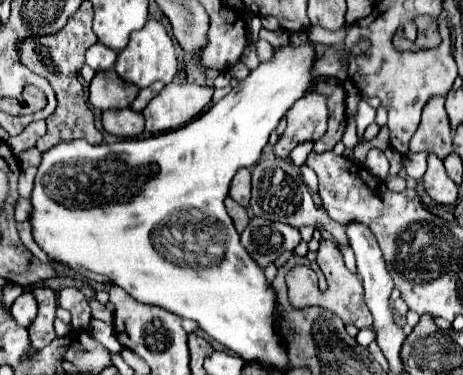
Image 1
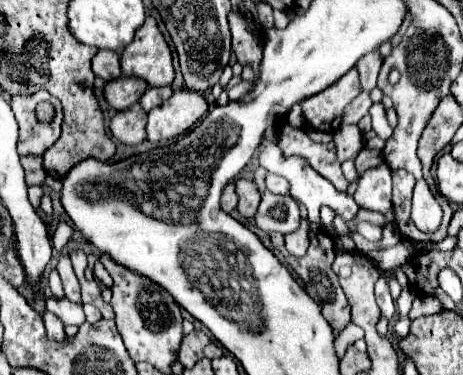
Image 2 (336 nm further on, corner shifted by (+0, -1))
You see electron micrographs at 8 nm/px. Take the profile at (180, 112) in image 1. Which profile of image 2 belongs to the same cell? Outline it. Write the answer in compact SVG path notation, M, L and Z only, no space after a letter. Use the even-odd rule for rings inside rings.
M174 92L172 98L148 112L148 140L160 142L188 132L208 110L206 100L196 92Z

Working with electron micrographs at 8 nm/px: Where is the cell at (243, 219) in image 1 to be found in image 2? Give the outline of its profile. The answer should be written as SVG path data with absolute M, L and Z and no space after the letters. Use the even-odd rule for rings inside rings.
M230 182L222 192L222 210L230 214L232 210L236 210L236 204L238 204L238 196L234 192L234 182Z

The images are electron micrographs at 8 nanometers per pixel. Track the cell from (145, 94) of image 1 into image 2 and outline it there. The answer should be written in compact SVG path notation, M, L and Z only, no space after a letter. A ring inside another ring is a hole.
M148 88L146 92L144 92L144 96L140 98L140 106L146 110L146 112L150 112L152 108L156 108L156 106L160 106L162 104L162 98L160 98L160 90L158 88Z

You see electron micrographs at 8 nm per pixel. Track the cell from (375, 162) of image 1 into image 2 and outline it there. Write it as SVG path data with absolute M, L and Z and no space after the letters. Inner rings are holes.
M386 164L366 170L354 192L354 200L360 208L386 212L392 206L392 176Z

